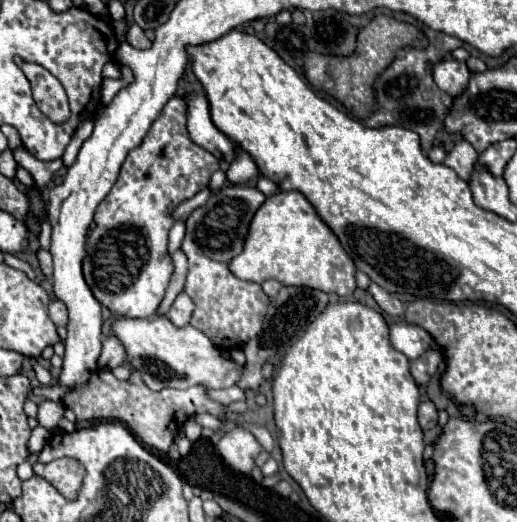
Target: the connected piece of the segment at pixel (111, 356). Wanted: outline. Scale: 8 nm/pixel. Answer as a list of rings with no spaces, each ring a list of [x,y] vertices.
[[[107,336],[103,342],[103,352],[99,356],[99,366],[101,368],[115,368],[125,364],[125,348],[121,348],[121,340],[117,340],[117,336]]]

